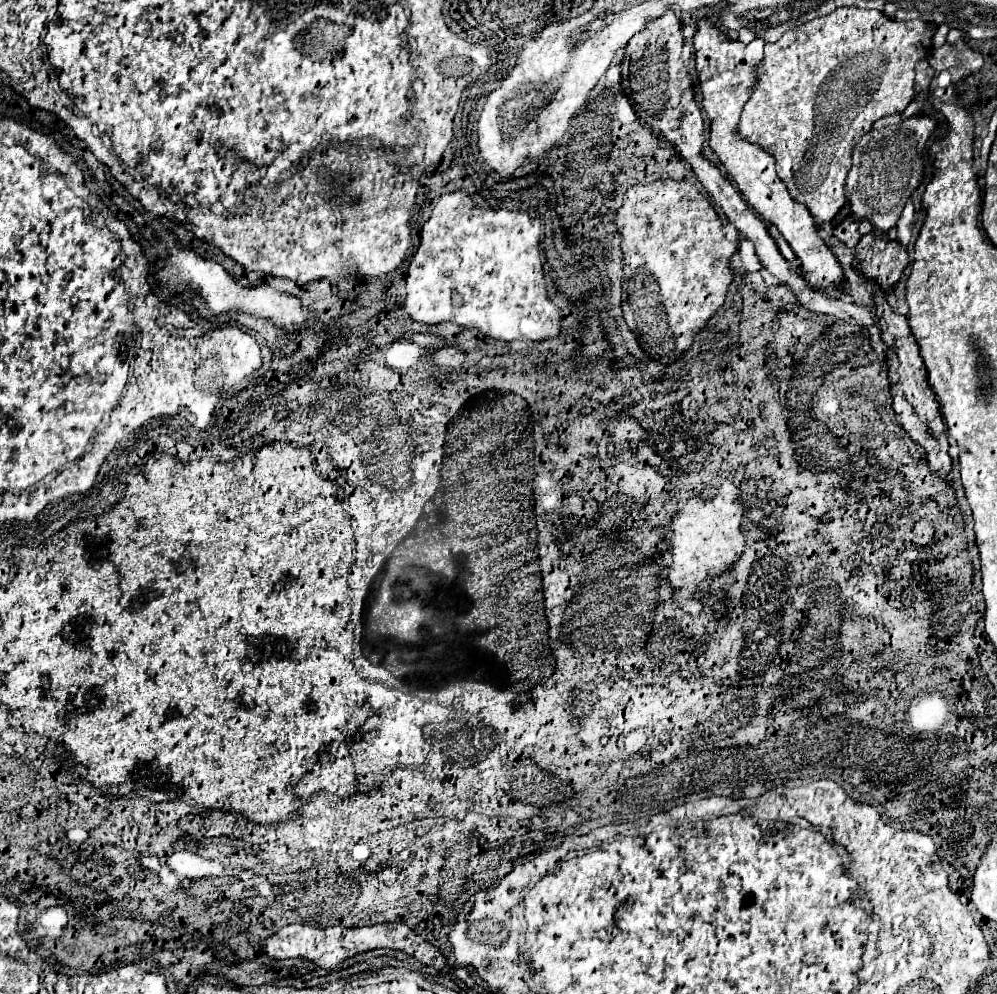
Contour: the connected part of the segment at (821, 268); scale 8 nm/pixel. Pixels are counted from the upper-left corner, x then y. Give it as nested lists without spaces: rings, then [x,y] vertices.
[[[698,20],[698,32],[694,36],[696,50],[696,70],[700,80],[700,90],[704,94],[704,110],[710,118],[710,146],[718,154],[730,178],[736,182],[738,190],[746,196],[746,202],[760,214],[764,222],[770,222],[778,228],[778,232],[788,240],[796,258],[802,266],[802,278],[810,288],[820,292],[834,292],[834,298],[844,294],[846,274],[838,258],[824,244],[824,240],[816,232],[816,224],[812,214],[804,204],[798,204],[790,198],[784,182],[778,178],[774,160],[756,144],[744,144],[740,134],[736,132],[736,124],[740,120],[740,112],[752,96],[752,88],[756,86],[756,68],[764,58],[764,40],[752,40],[752,44],[742,44],[738,40],[730,40],[722,30],[718,30],[710,20]]]

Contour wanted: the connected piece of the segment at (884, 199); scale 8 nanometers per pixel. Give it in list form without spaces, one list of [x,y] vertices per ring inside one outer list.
[[[892,114],[892,116],[884,116],[880,120],[876,120],[872,124],[872,130],[860,140],[858,146],[852,148],[852,168],[848,172],[846,178],[846,198],[850,204],[850,216],[854,218],[854,222],[860,220],[870,220],[874,224],[874,228],[882,234],[886,234],[888,230],[892,230],[906,206],[906,202],[910,200],[912,192],[920,186],[922,176],[924,176],[924,146],[928,142],[928,138],[934,134],[938,122],[934,118],[928,116],[910,116],[904,118],[902,114]]]

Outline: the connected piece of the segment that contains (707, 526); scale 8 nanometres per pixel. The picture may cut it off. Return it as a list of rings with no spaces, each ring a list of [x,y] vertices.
[[[718,488],[712,500],[706,500],[702,494],[696,494],[688,498],[678,512],[672,514],[672,524],[664,534],[664,540],[672,554],[672,562],[668,566],[670,574],[666,576],[666,580],[676,592],[674,604],[686,614],[694,618],[700,616],[700,612],[704,610],[700,598],[702,582],[708,578],[722,576],[742,556],[746,546],[746,534],[742,530],[744,512],[746,504],[740,498],[740,490]]]

